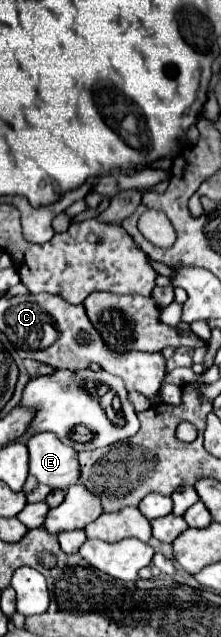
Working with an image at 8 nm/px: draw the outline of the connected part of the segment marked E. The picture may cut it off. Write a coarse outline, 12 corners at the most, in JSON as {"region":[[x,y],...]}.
{"region":[[55,433],[27,441],[29,475],[51,489],[79,481],[77,451]]}

